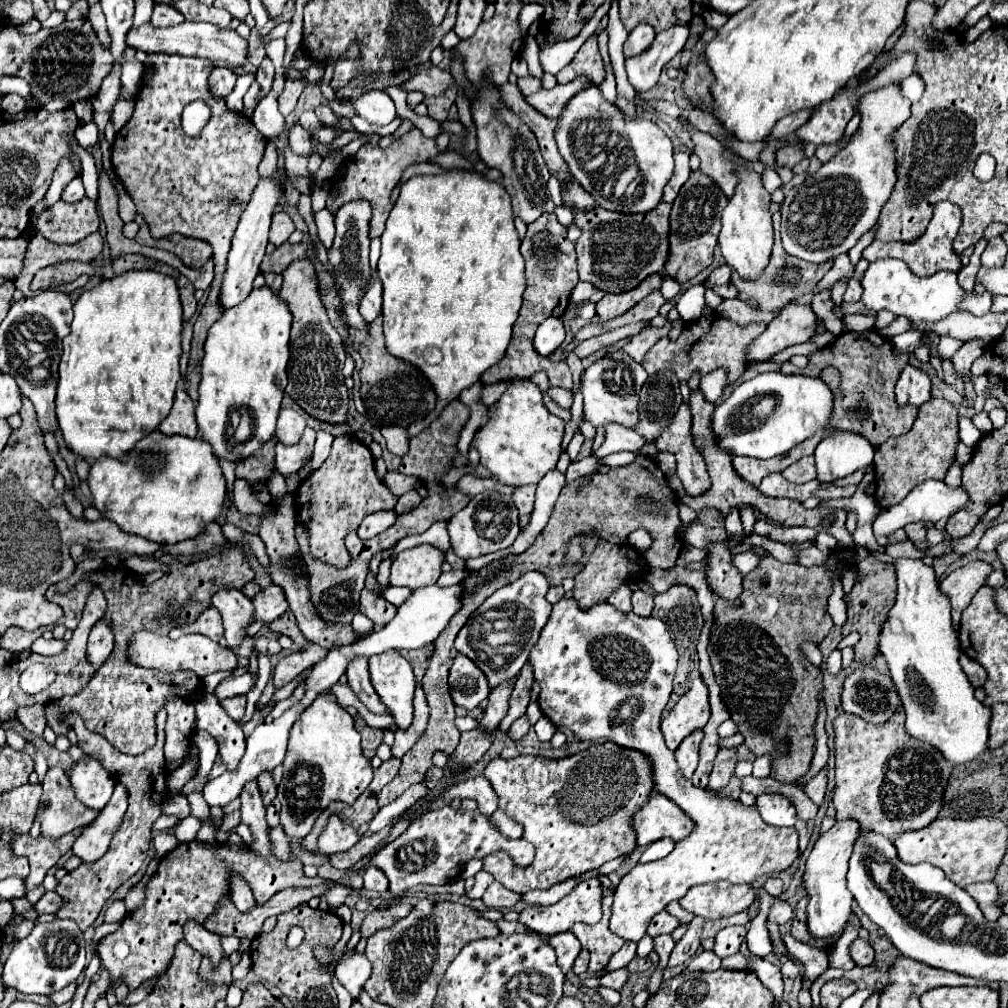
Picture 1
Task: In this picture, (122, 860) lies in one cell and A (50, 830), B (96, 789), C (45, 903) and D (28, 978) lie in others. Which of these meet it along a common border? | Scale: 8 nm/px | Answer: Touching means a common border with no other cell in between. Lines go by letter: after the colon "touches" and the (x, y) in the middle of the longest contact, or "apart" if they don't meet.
A: apart
B: touches (103, 765)
C: touches (60, 898)
D: touches (69, 919)

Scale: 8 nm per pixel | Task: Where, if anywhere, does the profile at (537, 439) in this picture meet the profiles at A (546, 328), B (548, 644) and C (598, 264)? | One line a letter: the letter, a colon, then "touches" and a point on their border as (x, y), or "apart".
A: apart
B: apart
C: apart

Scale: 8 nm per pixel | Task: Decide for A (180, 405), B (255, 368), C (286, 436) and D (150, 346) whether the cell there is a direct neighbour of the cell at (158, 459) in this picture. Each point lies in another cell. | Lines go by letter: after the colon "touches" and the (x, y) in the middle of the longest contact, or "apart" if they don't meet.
A: touches (177, 434)
B: touches (210, 444)
C: apart
D: touches (127, 452)

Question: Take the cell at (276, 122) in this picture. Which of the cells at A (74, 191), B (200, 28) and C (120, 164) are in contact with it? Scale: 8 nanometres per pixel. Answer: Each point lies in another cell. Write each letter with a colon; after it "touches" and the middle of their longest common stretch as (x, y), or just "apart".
A: apart
B: apart
C: touches (258, 129)

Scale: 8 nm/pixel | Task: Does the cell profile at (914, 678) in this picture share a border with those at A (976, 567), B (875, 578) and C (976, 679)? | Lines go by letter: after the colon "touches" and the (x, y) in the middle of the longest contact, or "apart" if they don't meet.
A: touches (950, 604)
B: touches (890, 609)
C: touches (965, 673)

